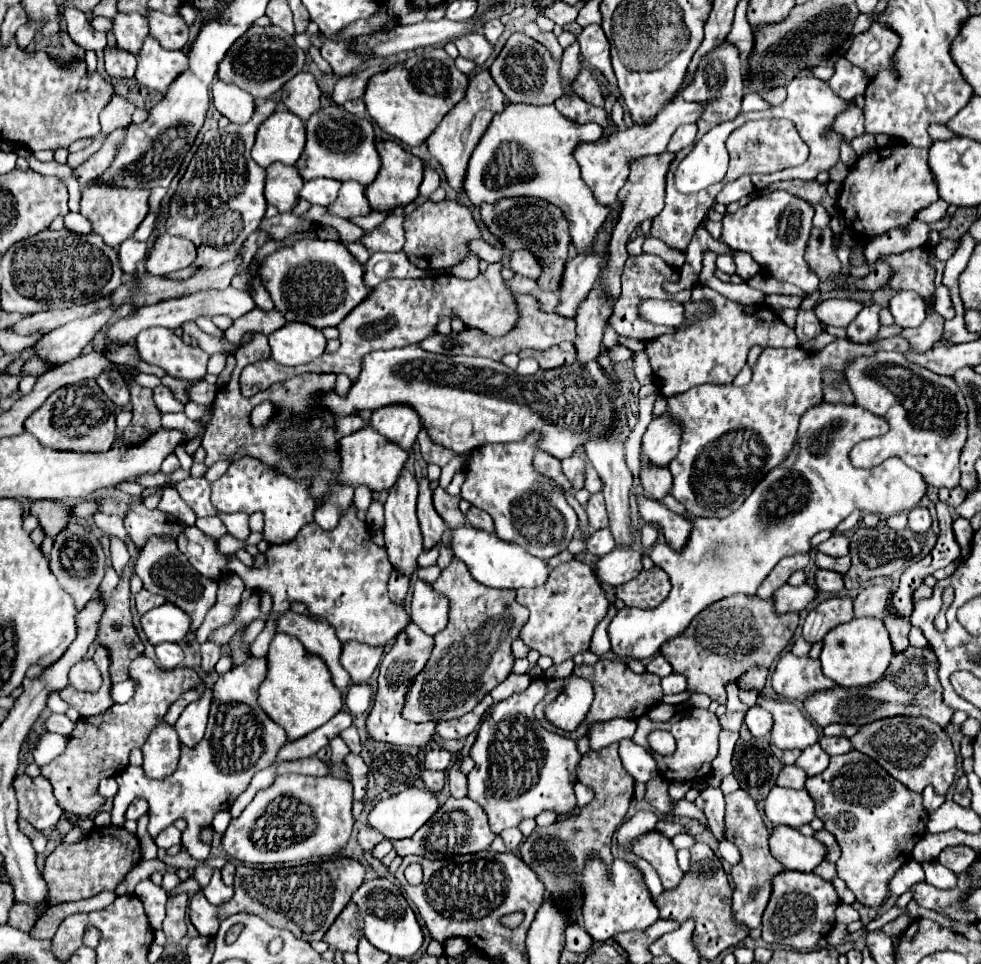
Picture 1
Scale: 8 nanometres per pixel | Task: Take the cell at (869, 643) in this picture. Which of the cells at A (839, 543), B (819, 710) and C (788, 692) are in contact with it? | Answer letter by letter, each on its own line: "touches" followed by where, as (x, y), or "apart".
A: apart
B: touches (868, 683)
C: touches (825, 674)

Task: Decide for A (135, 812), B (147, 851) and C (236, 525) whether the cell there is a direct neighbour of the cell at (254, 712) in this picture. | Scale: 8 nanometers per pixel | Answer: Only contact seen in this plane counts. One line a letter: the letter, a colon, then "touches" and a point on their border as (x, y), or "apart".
A: touches (133, 800)
B: touches (147, 827)
C: apart

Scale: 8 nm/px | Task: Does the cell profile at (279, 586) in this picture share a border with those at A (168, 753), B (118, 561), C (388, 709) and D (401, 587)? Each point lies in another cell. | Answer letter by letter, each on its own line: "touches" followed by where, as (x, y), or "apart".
A: apart
B: apart
C: touches (401, 631)
D: touches (388, 591)

